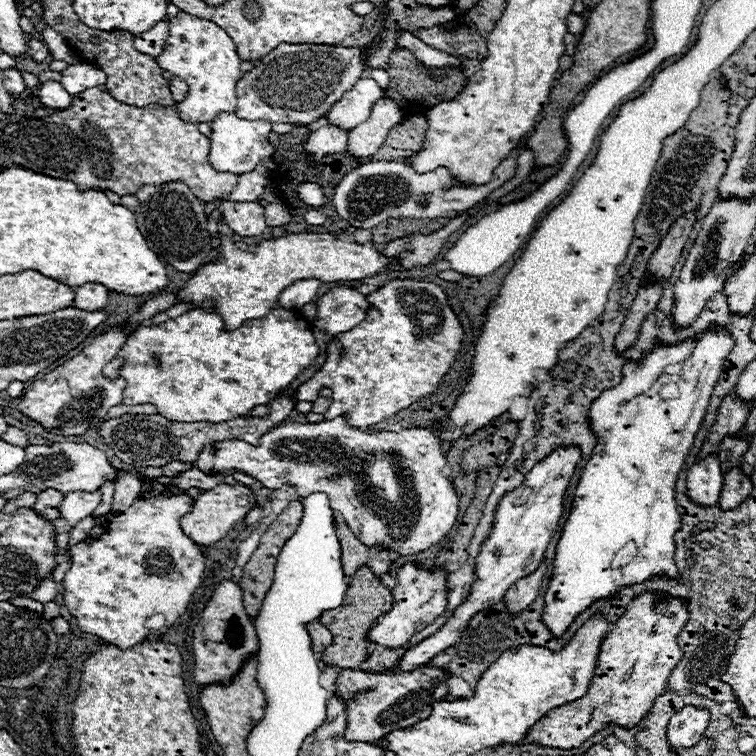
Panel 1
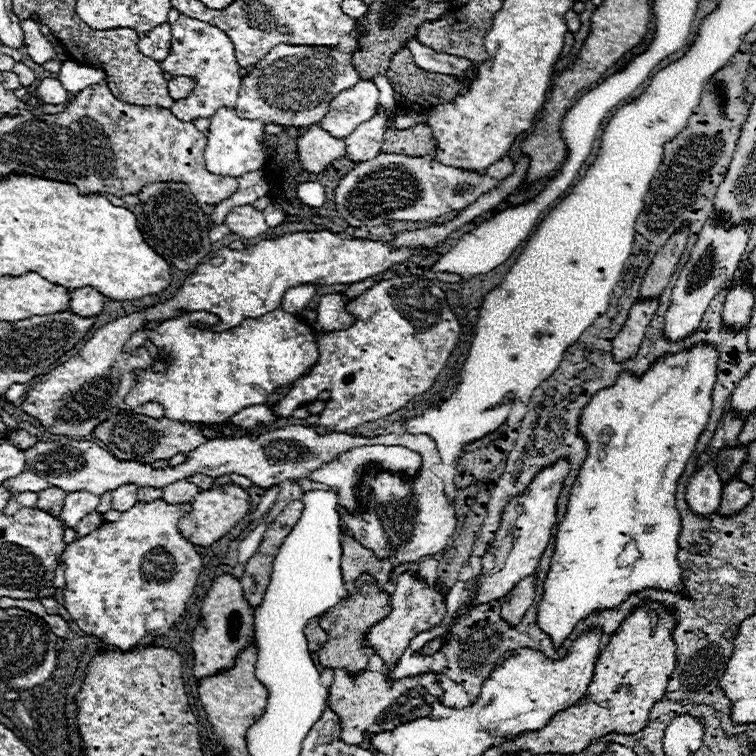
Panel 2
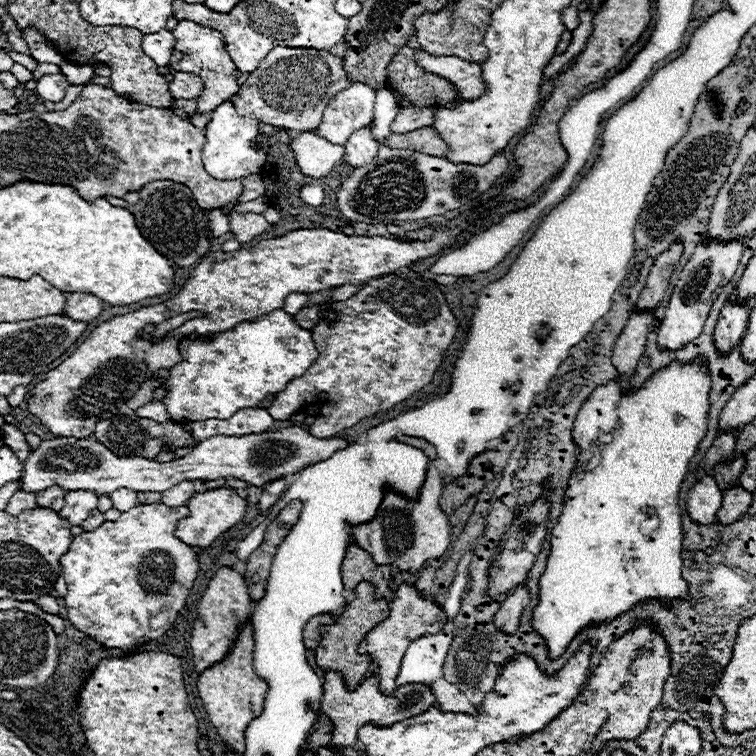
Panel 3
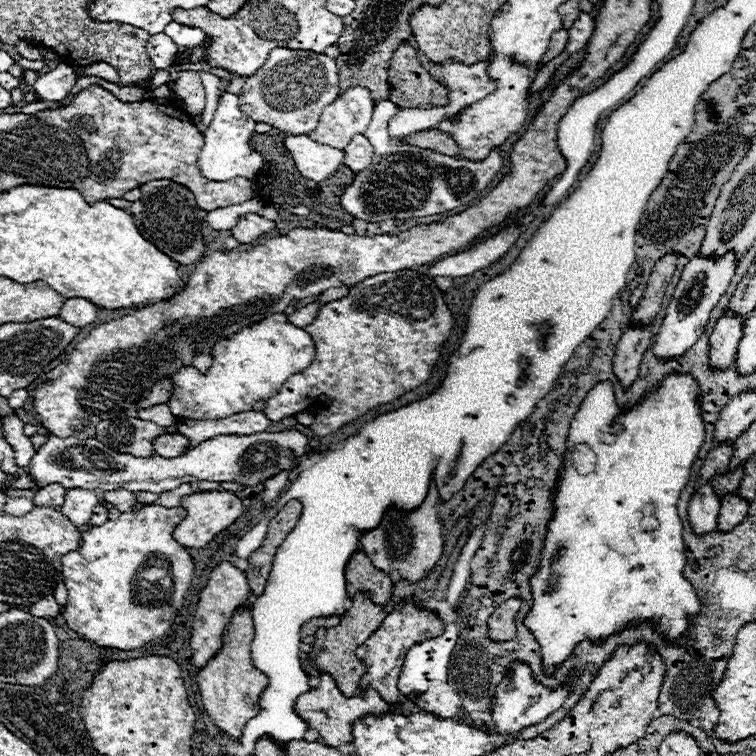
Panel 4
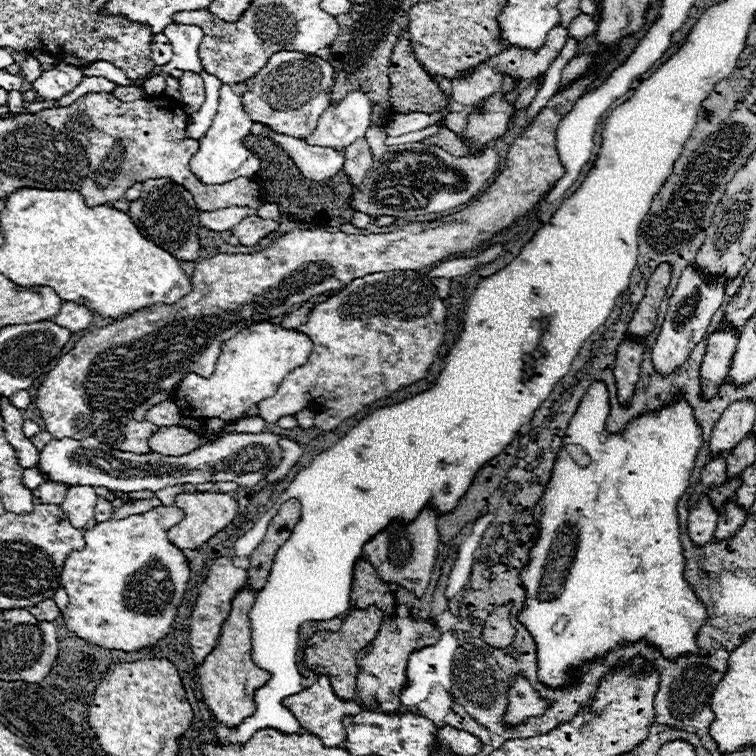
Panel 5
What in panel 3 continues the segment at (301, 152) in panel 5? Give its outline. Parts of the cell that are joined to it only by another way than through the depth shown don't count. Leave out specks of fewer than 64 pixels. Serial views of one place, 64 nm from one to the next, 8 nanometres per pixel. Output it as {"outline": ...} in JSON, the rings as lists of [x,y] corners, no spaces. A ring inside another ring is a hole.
{"outline":[[[302,132],[292,138],[290,148],[302,174],[310,178],[322,178],[334,170],[344,158],[344,146],[324,142],[314,132]]]}

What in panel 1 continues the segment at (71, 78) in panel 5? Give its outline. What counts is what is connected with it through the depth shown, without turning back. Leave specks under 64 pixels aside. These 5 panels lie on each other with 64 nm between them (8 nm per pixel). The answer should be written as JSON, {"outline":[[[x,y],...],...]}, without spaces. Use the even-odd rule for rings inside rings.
{"outline":[[[48,80],[48,82],[42,82],[42,86],[40,86],[40,102],[48,108],[64,110],[70,106],[72,96],[64,90],[64,86],[60,82]]]}

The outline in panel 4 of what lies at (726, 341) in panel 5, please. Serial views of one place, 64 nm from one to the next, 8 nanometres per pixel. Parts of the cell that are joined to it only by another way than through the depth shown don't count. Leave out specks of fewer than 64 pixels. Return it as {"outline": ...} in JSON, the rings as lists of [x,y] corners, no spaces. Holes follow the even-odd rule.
{"outline":[[[722,316],[716,322],[714,332],[708,340],[710,344],[708,366],[714,370],[726,370],[736,358],[736,348],[740,338],[742,338],[742,318]]]}

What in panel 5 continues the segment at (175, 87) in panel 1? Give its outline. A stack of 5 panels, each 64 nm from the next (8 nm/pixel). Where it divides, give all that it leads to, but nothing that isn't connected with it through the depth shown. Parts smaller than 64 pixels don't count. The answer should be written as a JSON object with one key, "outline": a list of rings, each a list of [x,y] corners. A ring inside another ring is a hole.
{"outline":[[[186,70],[182,76],[180,76],[180,104],[182,108],[186,110],[186,114],[192,114],[196,112],[202,102],[204,102],[204,96],[206,96],[206,90],[204,90],[204,80],[196,74],[196,72],[190,72]]]}

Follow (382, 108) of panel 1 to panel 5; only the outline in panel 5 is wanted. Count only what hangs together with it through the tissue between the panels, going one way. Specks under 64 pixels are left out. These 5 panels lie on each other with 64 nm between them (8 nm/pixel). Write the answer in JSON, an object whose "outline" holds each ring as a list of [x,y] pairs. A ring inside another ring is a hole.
{"outline":[[[358,138],[352,146],[346,148],[344,152],[344,172],[354,188],[360,188],[364,184],[364,176],[372,166],[372,150],[364,138]]]}

